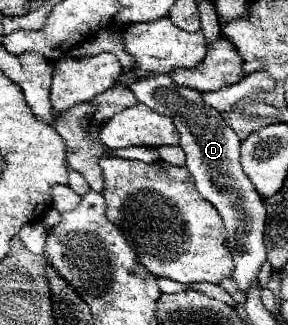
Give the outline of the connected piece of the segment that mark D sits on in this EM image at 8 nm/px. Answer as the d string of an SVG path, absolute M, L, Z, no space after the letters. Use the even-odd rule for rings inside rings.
M154 75L154 77L148 77L148 79L140 79L134 85L130 85L130 91L136 95L136 99L140 103L150 107L152 111L164 113L164 115L168 115L168 117L172 117L176 121L176 127L180 131L180 147L186 153L186 169L194 177L198 193L216 207L216 211L220 213L220 217L222 217L222 221L226 225L228 249L230 249L234 265L236 265L236 269L232 273L232 279L236 281L240 291L246 291L256 281L260 265L266 261L266 247L264 247L266 207L264 207L262 197L254 189L252 181L246 177L246 173L242 171L242 167L238 163L238 159L240 159L240 139L238 139L238 135L226 125L226 121L222 119L222 115L216 109L208 107L202 101L202 93L200 91L194 91L190 87L182 87L182 85L174 83L170 79L170 75Z

